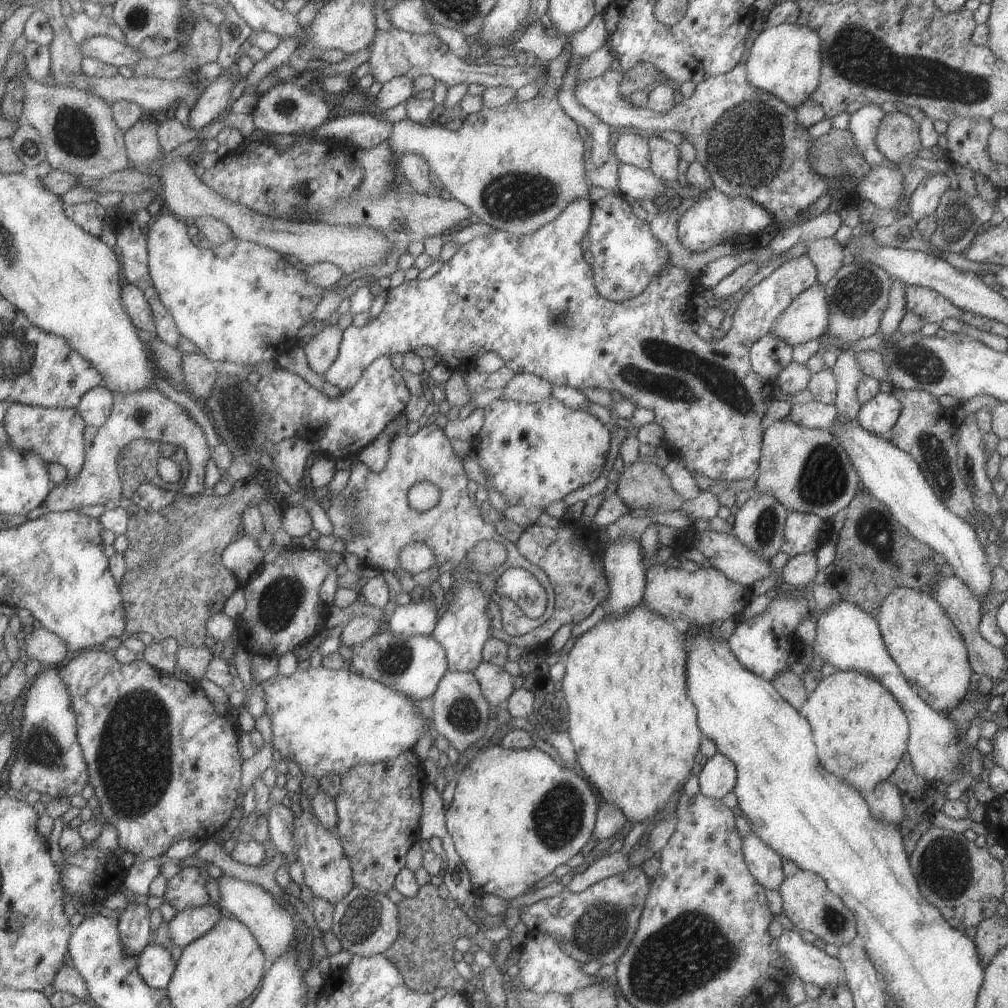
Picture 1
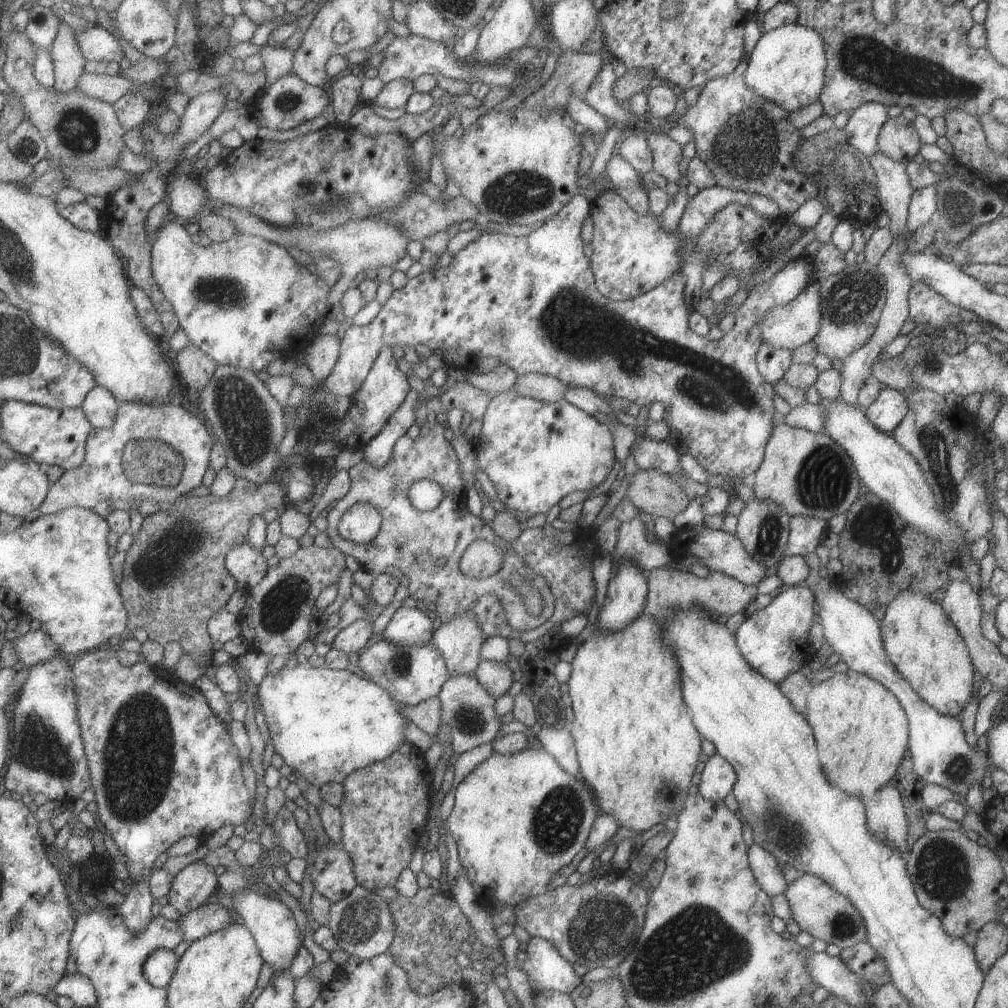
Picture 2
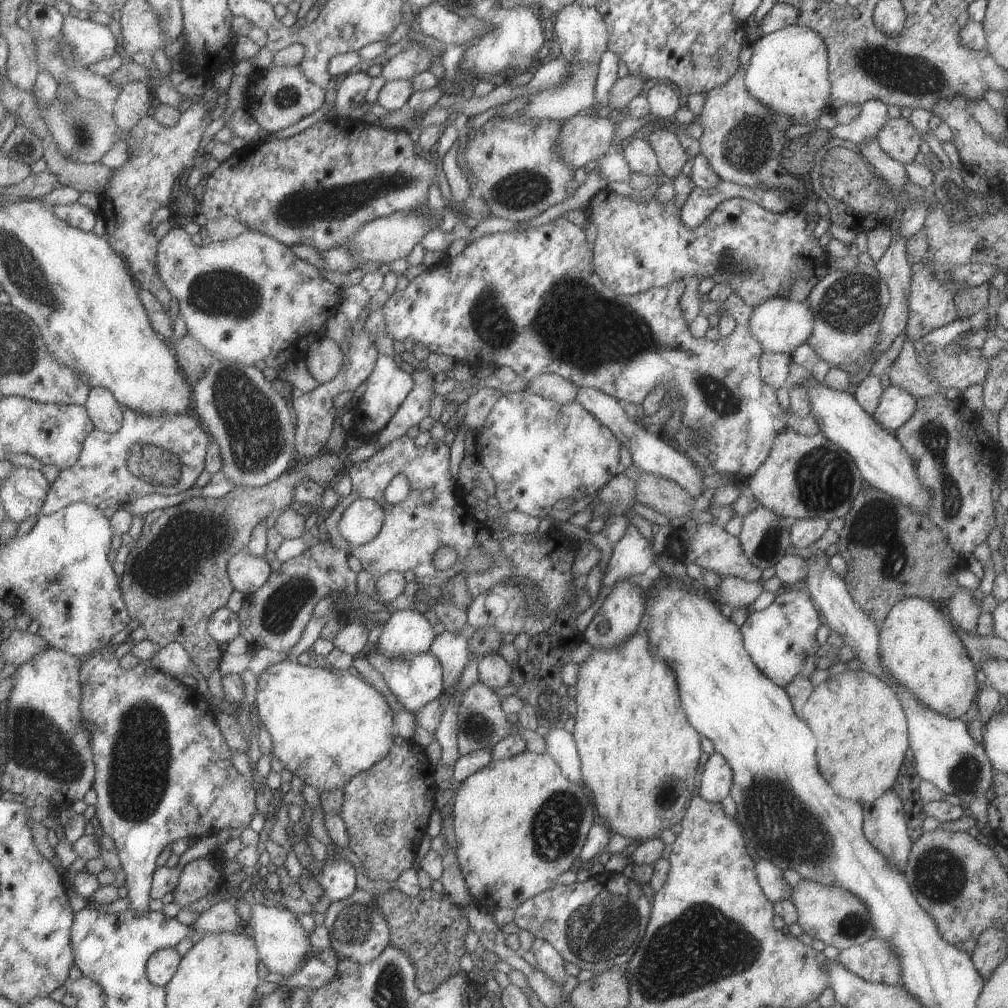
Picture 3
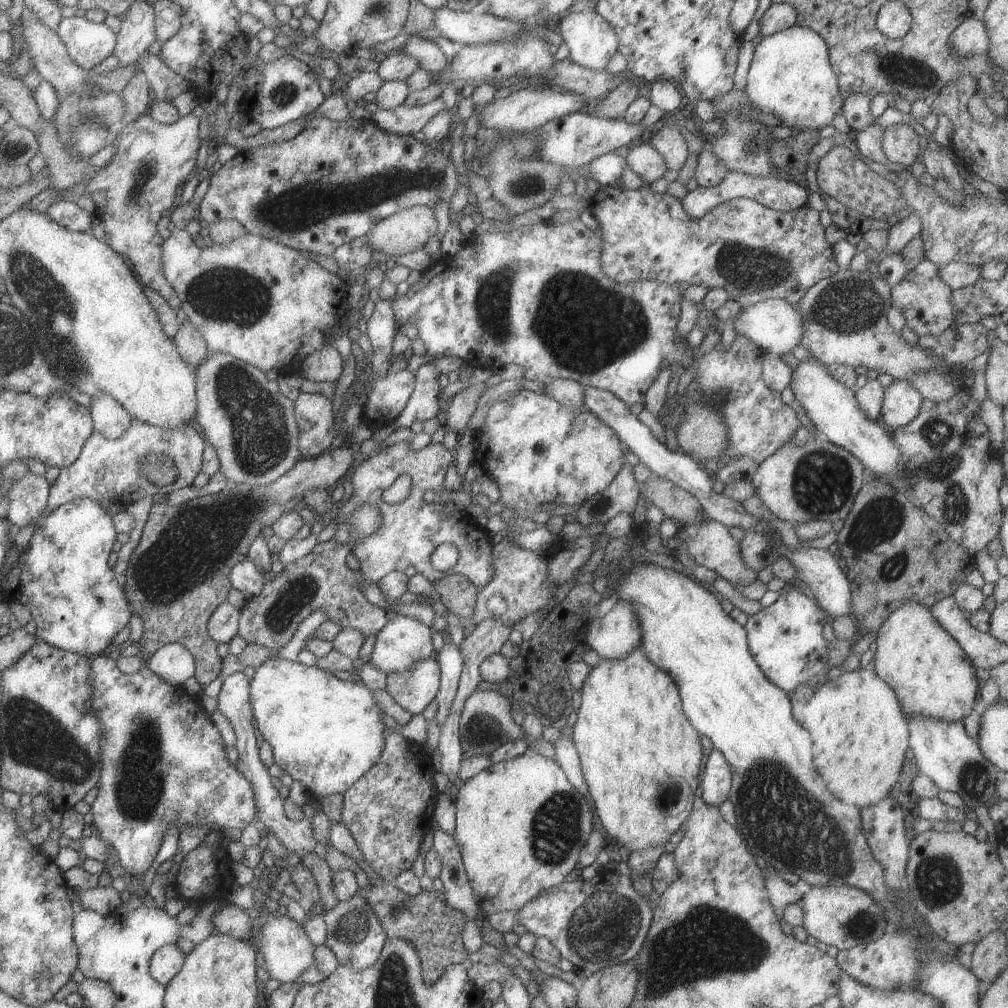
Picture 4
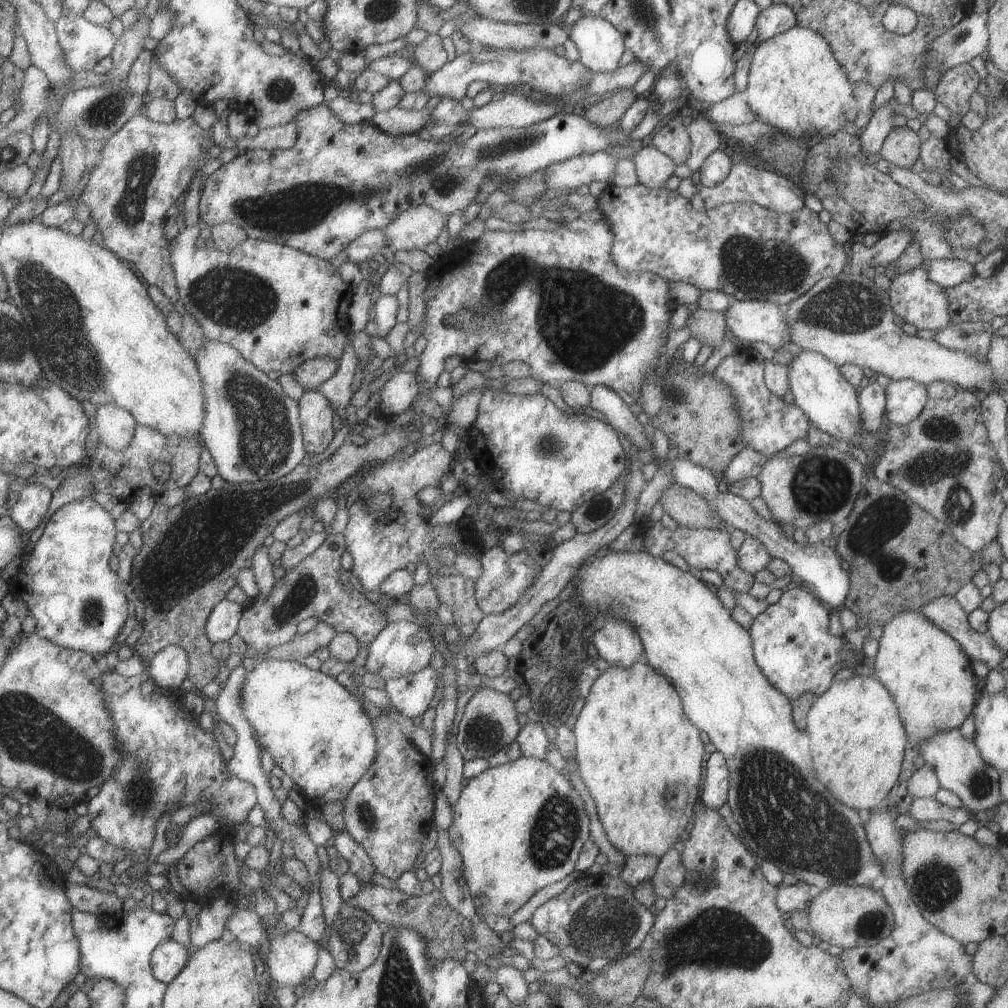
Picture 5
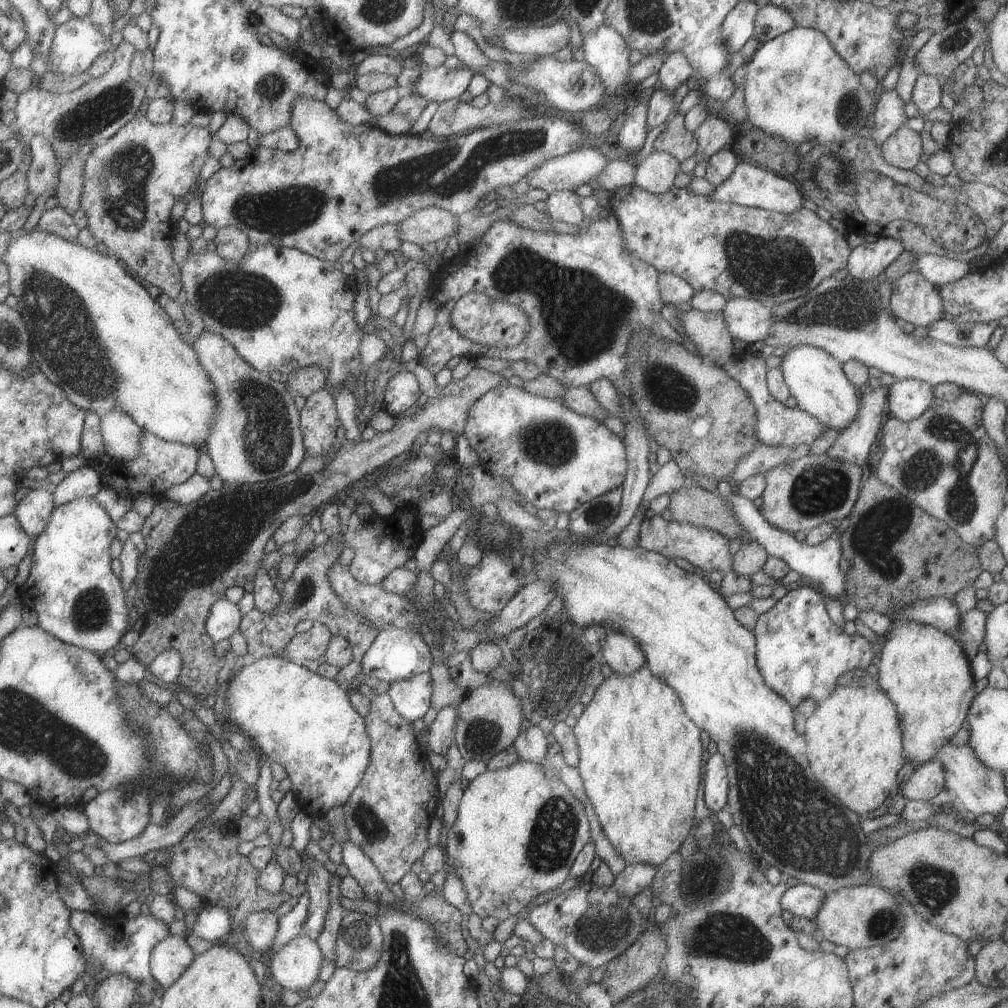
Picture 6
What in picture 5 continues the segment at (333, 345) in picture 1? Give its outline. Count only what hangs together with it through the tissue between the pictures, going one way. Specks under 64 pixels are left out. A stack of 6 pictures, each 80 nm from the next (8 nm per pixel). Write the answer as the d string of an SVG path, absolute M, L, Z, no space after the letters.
M317 357L300 364L293 372L293 377L305 392L317 390L335 376L341 362L329 357Z

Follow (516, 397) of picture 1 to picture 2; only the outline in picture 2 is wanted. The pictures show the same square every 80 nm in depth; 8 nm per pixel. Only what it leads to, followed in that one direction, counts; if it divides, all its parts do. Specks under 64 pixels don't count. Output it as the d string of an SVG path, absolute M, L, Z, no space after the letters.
M527 373L517 377L513 388L521 396L552 403L564 400L565 391L569 387L561 383L558 378L541 373Z

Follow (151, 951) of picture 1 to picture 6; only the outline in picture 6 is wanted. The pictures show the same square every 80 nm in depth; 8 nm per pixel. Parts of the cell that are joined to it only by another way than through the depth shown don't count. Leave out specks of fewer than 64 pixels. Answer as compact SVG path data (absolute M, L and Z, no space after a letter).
M169 935L152 952L151 968L164 990L173 986L193 964L196 956L184 936Z

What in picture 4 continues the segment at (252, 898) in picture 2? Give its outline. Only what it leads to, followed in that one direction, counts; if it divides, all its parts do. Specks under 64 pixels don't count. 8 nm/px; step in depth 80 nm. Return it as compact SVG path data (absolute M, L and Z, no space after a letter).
M282 911L280 916L274 912L262 913L262 925L259 931L260 944L257 947L265 956L265 967L271 978L282 982L297 982L298 978L315 964L316 944L309 938L305 927L297 922L287 912Z

